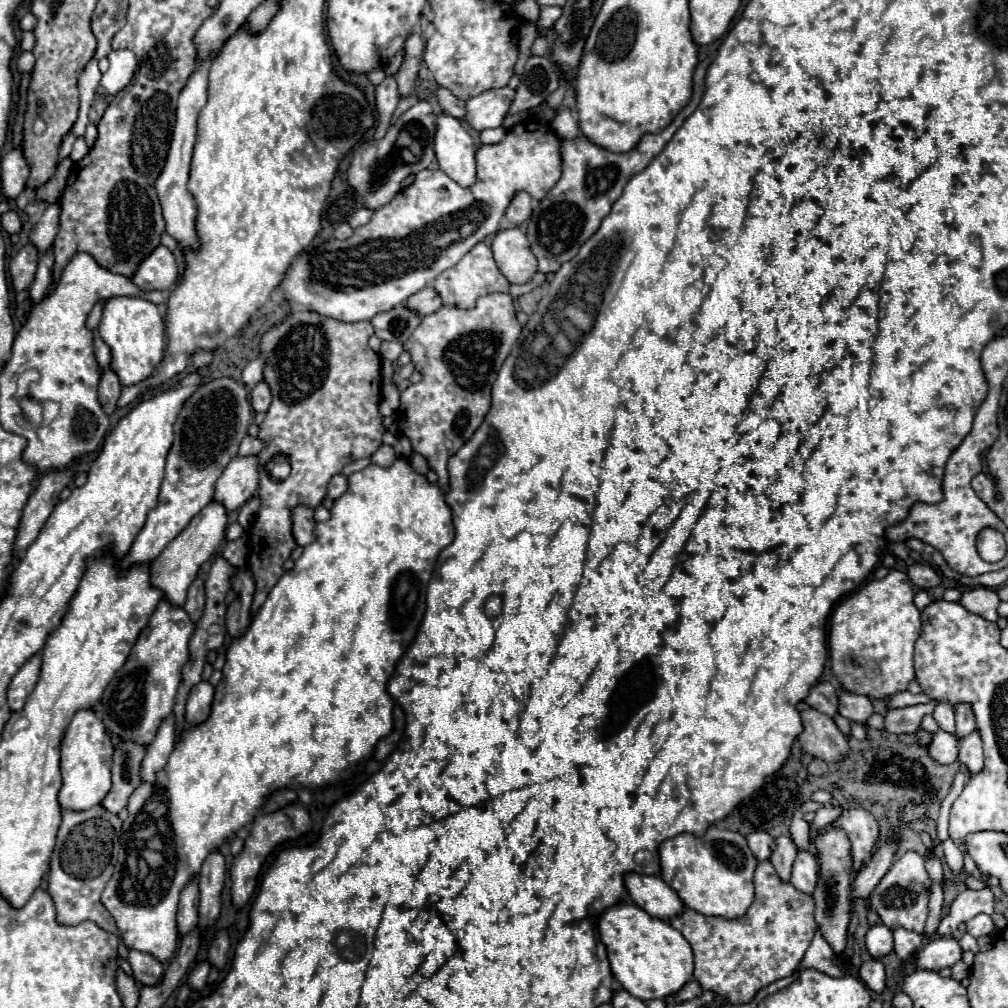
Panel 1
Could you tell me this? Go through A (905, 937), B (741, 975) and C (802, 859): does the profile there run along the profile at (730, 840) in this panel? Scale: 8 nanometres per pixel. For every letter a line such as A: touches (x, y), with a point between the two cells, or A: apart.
A: apart
B: touches (725, 917)
C: apart

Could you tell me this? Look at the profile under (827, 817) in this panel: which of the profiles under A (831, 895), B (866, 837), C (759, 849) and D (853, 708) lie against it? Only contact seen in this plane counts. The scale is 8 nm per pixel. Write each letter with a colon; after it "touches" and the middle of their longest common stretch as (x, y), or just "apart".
A: touches (816, 838)
B: touches (837, 817)
C: apart
D: apart

